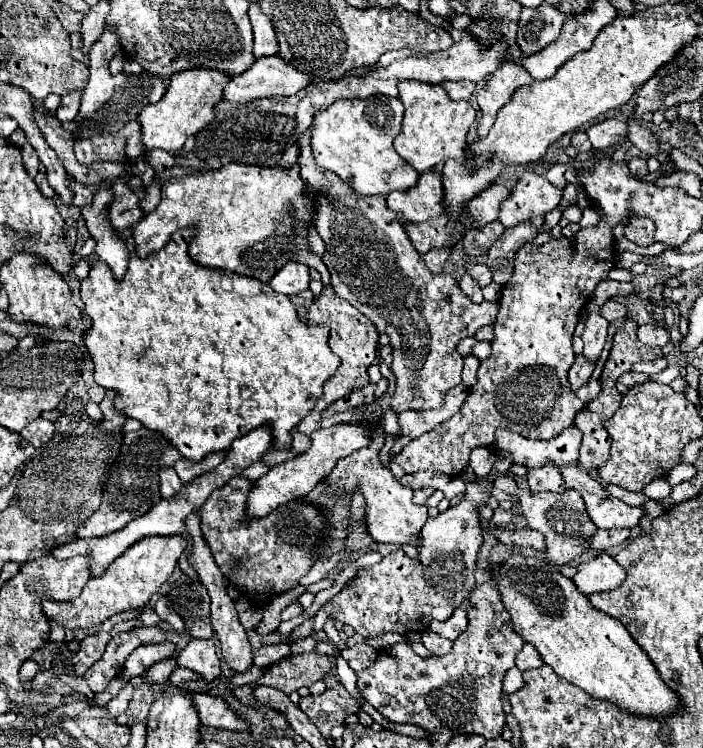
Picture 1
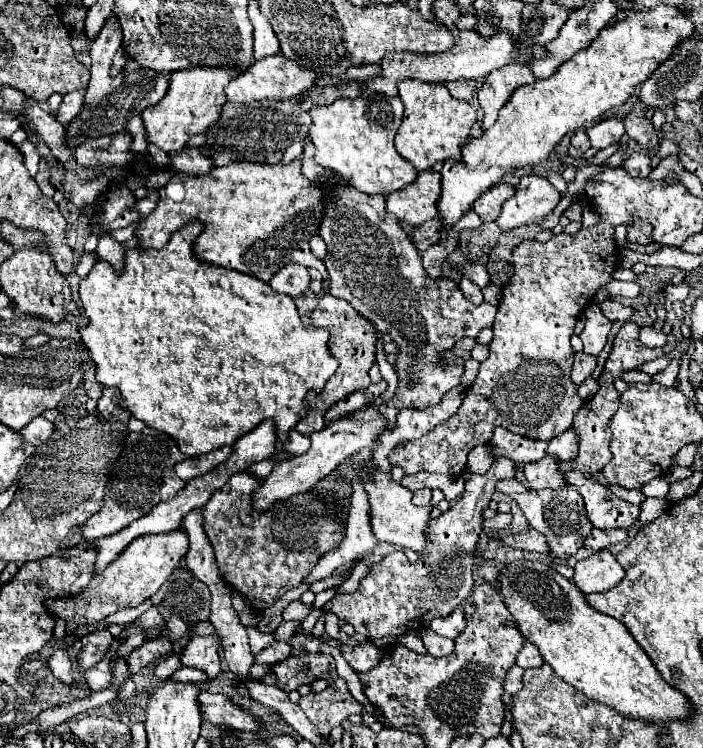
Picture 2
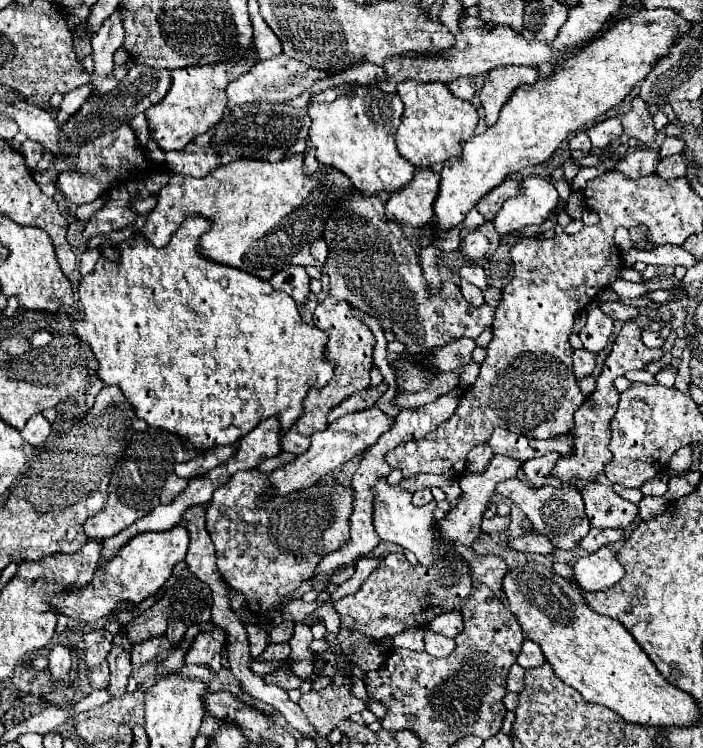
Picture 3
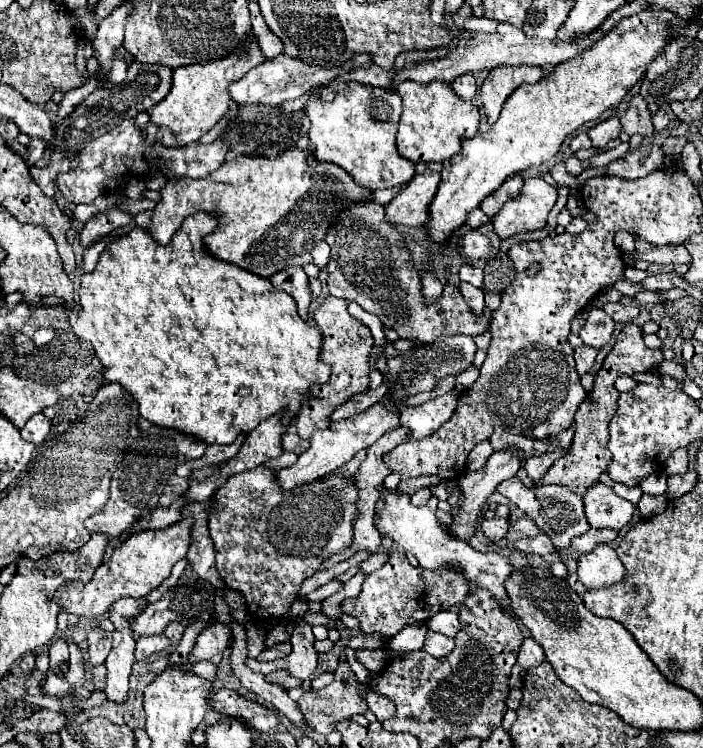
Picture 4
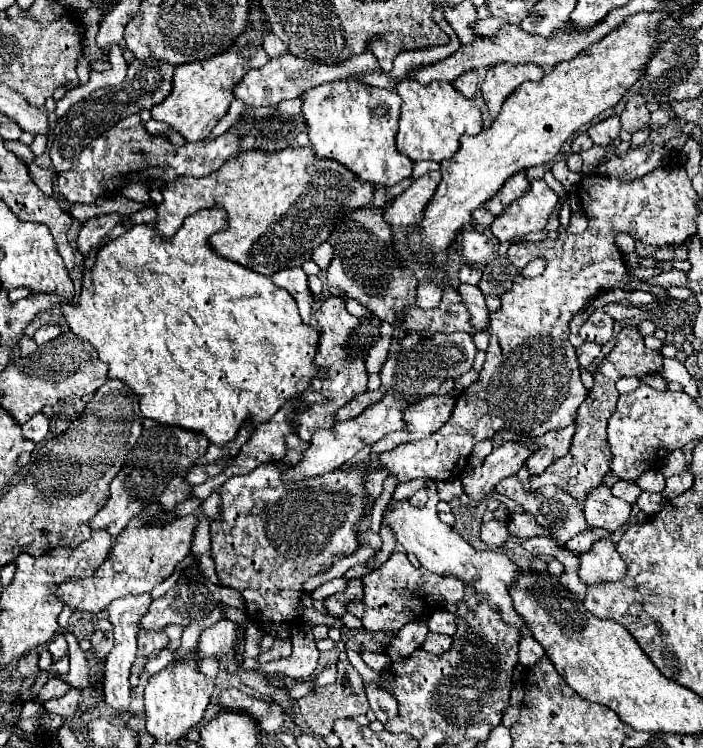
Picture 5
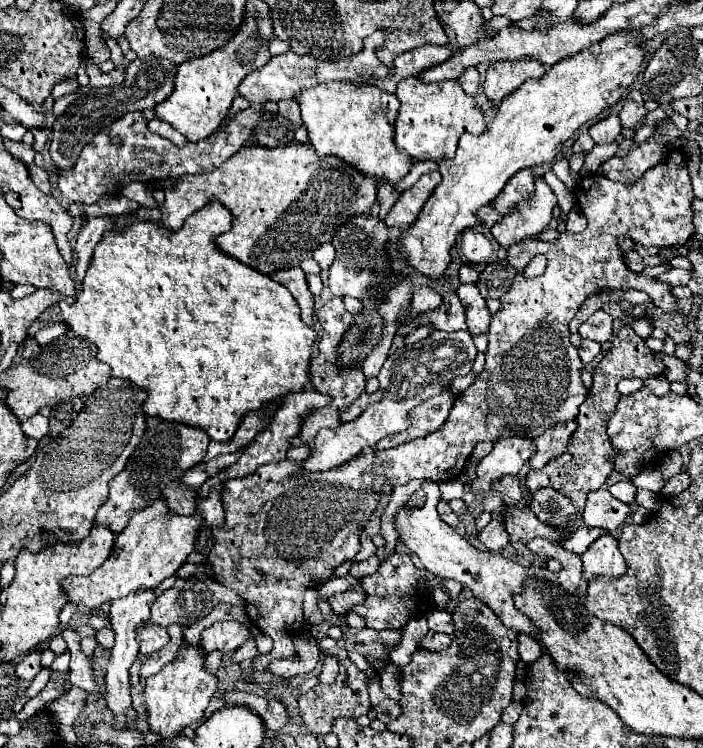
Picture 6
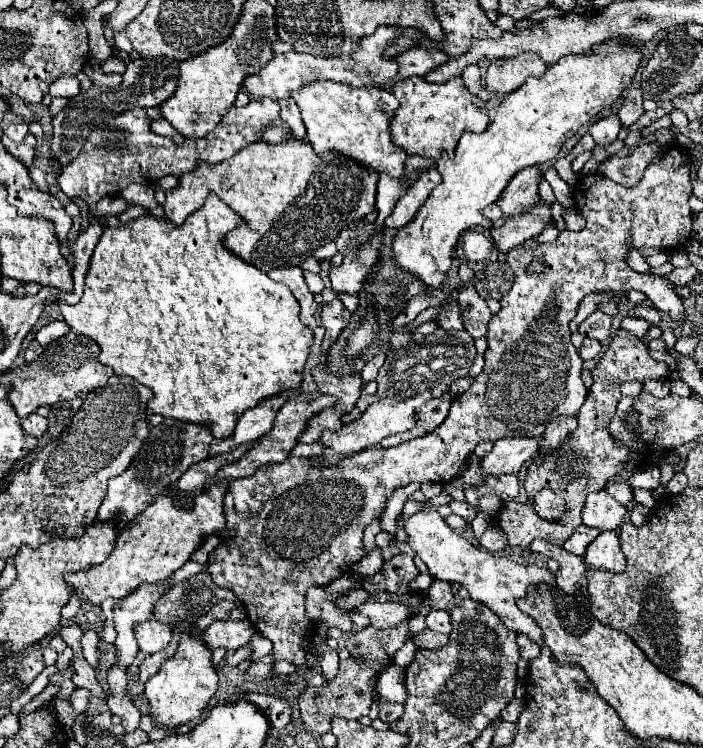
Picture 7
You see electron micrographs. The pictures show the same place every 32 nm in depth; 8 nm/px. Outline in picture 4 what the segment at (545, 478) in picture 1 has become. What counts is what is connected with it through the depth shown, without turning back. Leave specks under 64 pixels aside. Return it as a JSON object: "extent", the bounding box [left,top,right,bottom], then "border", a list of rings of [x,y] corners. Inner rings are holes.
{"extent":[524,452,566,484],"border":[[[554,452],[554,454],[544,454],[544,456],[538,456],[538,458],[528,458],[526,462],[524,462],[524,470],[526,470],[526,474],[528,474],[528,478],[534,482],[534,484],[538,484],[540,480],[542,480],[542,476],[546,474],[546,470],[558,460],[558,458],[562,458],[566,452]]]}

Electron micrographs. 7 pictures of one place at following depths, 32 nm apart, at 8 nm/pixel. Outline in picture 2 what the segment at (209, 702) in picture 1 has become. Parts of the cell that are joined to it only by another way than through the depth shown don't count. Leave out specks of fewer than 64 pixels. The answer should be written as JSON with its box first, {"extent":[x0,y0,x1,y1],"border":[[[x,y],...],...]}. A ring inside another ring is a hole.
{"extent":[198,690,260,732],"border":[[[202,690],[198,694],[202,720],[208,720],[214,726],[246,732],[246,730],[260,730],[260,724],[248,712],[234,706],[226,694],[210,694]]]}

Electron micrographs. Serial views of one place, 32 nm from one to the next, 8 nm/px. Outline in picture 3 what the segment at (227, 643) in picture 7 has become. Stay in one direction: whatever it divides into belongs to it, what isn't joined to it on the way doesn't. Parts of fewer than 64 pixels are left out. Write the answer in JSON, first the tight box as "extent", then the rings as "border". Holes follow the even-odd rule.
{"extent":[184,628,224,674],"border":[[[218,628],[212,632],[198,634],[194,642],[190,644],[184,662],[186,664],[204,664],[212,670],[212,674],[218,674],[220,670],[220,650],[224,646],[224,636],[220,634]]]}

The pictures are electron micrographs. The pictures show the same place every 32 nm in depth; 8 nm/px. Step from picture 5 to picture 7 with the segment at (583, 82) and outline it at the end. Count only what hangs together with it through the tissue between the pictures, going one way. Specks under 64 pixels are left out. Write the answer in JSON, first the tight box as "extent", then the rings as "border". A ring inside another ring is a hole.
{"extent":[392,42,642,288],"border":[[[604,42],[594,46],[590,54],[560,58],[544,76],[528,78],[518,90],[506,94],[496,118],[482,134],[464,132],[456,156],[448,158],[442,154],[436,162],[442,182],[432,190],[416,218],[400,228],[394,238],[392,250],[398,264],[420,276],[428,288],[438,288],[452,264],[452,250],[460,234],[472,226],[492,226],[482,216],[482,208],[500,198],[516,172],[554,160],[562,144],[582,124],[590,122],[602,108],[612,106],[632,82],[640,60],[642,52],[636,46],[632,48],[628,42]]]}

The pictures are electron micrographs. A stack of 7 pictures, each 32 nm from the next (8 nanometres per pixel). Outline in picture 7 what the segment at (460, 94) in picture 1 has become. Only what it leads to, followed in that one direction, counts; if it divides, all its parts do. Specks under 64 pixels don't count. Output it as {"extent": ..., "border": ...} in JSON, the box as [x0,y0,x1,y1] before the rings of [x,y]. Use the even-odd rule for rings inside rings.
{"extent":[462,66,482,94],"border":[[[468,66],[462,74],[462,82],[470,94],[478,94],[482,90],[482,78],[480,78],[480,68],[478,66]]]}

